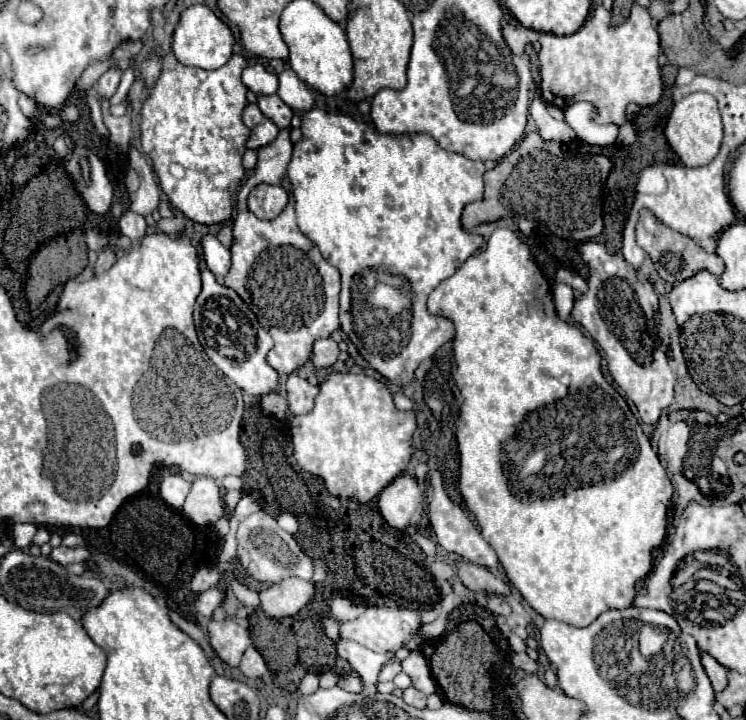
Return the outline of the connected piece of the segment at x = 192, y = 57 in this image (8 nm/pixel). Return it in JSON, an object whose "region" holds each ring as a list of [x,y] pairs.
{"region":[[[192,5],[180,13],[180,21],[172,37],[172,53],[182,65],[192,65],[200,69],[218,69],[230,59],[232,45],[234,45],[232,31],[206,5]]]}

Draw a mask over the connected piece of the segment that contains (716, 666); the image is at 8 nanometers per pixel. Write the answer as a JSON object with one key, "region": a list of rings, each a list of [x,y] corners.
{"region":[[[702,653],[702,665],[704,665],[704,669],[706,669],[706,673],[708,673],[710,681],[712,681],[714,691],[718,693],[718,691],[726,689],[726,685],[728,685],[728,669],[722,667],[722,665],[720,665],[714,657],[710,657],[708,653]]]}

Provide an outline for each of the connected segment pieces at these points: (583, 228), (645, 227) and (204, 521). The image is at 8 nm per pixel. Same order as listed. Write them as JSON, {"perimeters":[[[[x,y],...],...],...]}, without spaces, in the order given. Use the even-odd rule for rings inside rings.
{"perimeters":[[[[530,133],[494,169],[484,173],[484,199],[464,207],[460,219],[462,227],[470,231],[480,223],[528,217],[544,221],[544,225],[562,239],[584,241],[598,237],[604,231],[600,195],[608,171],[610,161],[604,155],[592,155],[592,159],[564,159],[560,143],[544,141],[538,133]]],[[[642,211],[640,215],[640,221],[638,221],[638,227],[636,227],[636,241],[638,245],[652,257],[656,269],[658,269],[658,275],[668,281],[668,283],[680,283],[692,275],[696,275],[698,271],[706,269],[710,271],[712,275],[720,277],[722,271],[724,271],[724,261],[716,255],[716,253],[706,253],[702,247],[698,247],[690,237],[686,235],[680,235],[672,229],[668,229],[666,225],[662,225],[658,219],[654,219],[654,215],[650,211]]],[[[210,477],[194,479],[182,511],[196,525],[214,525],[226,513],[218,483]]]]}

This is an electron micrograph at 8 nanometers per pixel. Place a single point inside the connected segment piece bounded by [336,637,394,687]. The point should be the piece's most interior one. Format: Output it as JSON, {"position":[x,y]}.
{"position":[368,664]}

